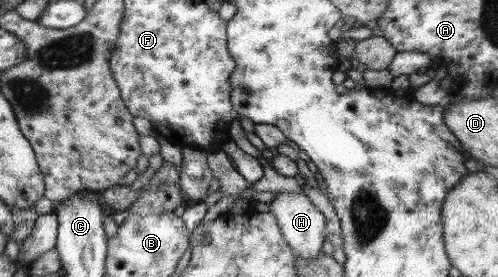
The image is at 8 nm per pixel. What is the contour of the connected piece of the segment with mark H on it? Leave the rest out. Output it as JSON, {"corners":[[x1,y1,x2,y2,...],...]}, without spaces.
{"corners":[[273,192,274,198,267,203,277,226,292,254,303,261,311,261,320,256,325,241,325,217,304,193]]}

